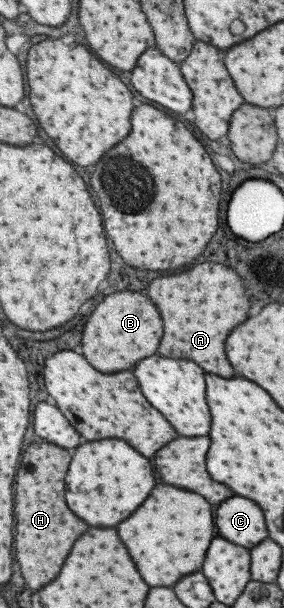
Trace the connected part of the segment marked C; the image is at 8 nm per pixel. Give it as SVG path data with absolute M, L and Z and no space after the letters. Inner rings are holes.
M230 497L222 501L214 511L214 525L226 541L246 549L266 539L262 511L256 503L242 497Z

